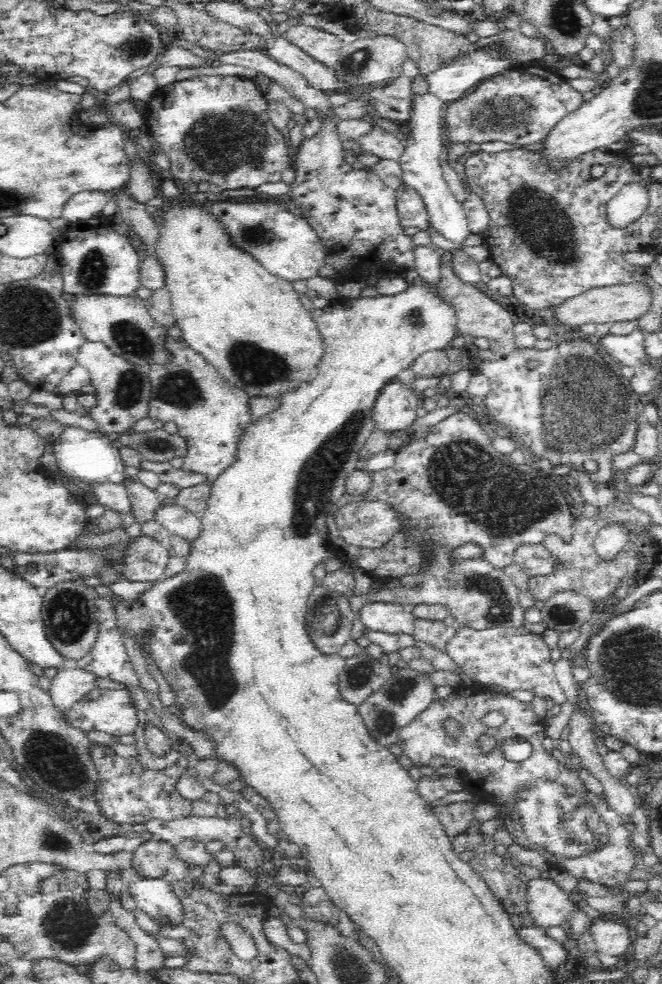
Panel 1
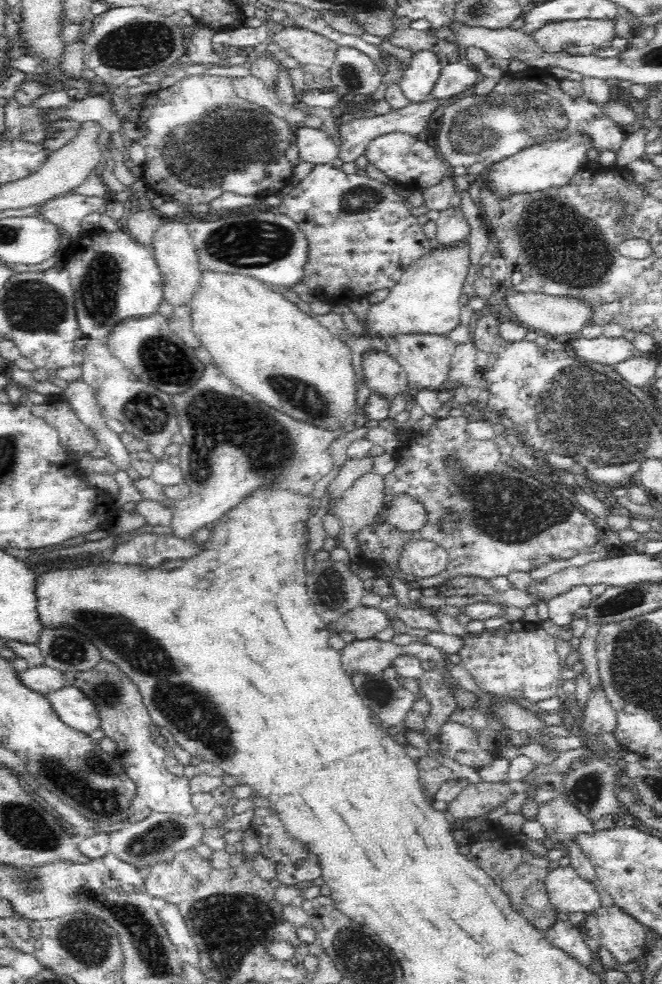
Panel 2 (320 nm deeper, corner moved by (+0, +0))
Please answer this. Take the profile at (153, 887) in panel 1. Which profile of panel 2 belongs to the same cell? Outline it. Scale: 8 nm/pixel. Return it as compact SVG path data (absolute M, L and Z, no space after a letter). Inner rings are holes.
M165 901L164 906L158 910L158 918L161 918L163 927L176 947L182 962L198 966L200 962L198 947L185 923L184 916L180 913L180 907Z

